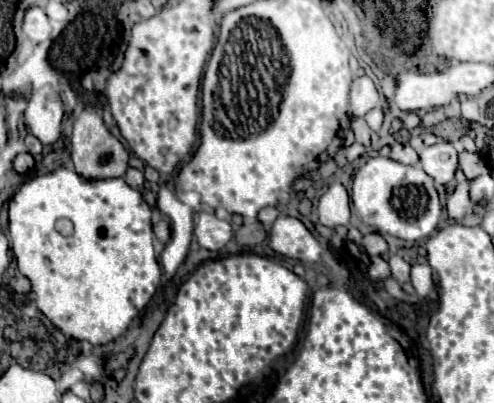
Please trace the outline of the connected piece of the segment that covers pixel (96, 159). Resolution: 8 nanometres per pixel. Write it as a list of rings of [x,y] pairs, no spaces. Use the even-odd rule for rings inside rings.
[[[82,109],[74,119],[74,129],[70,137],[70,157],[76,171],[86,179],[108,179],[108,177],[124,177],[128,169],[128,151],[124,145],[108,131],[104,119],[94,109]]]

